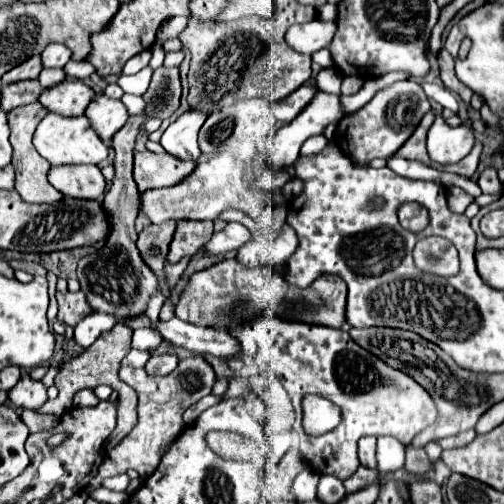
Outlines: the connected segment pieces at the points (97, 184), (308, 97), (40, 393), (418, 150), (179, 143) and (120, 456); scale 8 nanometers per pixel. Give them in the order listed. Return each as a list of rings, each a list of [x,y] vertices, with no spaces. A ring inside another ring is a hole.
[[[98,165],[52,167],[48,181],[62,195],[74,199],[100,199],[106,193],[106,181]]]
[[[302,85],[294,93],[290,93],[286,99],[274,103],[272,111],[278,119],[282,119],[284,123],[290,123],[302,113],[302,109],[314,99],[316,93],[318,93],[316,85]]]
[[[24,375],[10,391],[10,401],[22,409],[38,411],[46,403],[46,399],[46,387],[40,381],[30,379],[28,375]]]
[[[426,113],[426,117],[420,121],[418,129],[414,131],[414,137],[410,137],[410,141],[406,141],[406,145],[402,145],[402,149],[398,149],[398,157],[404,157],[404,159],[416,159],[416,161],[422,161],[426,165],[432,165],[432,167],[440,167],[440,169],[446,169],[434,161],[430,161],[426,157],[426,131],[430,129],[430,125],[434,123],[434,113]]]
[[[186,111],[180,115],[162,135],[160,145],[172,157],[180,157],[182,161],[200,159],[202,151],[198,149],[198,131],[204,125],[206,115],[198,111]]]
[[[188,357],[182,359],[178,367],[166,377],[150,377],[144,369],[120,367],[120,379],[138,393],[138,425],[114,449],[106,453],[104,463],[98,467],[96,477],[90,481],[92,489],[102,487],[104,479],[126,473],[128,469],[136,469],[140,477],[150,477],[150,473],[154,473],[160,463],[164,445],[184,429],[182,413],[212,391],[216,375],[202,357]],[[180,379],[184,379],[184,385]]]

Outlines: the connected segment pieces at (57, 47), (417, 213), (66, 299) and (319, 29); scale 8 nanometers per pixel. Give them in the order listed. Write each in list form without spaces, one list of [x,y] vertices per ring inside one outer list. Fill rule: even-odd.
[[[50,43],[42,51],[42,67],[64,67],[70,59],[70,49],[62,43]]]
[[[404,203],[398,209],[398,219],[408,231],[422,231],[428,225],[428,211],[418,203]]]
[[[82,291],[78,293],[56,293],[58,299],[58,321],[64,325],[76,325],[86,315],[94,313]]]
[[[314,19],[304,25],[292,25],[286,33],[286,43],[300,53],[312,55],[312,53],[328,47],[334,33],[336,33],[334,21]]]

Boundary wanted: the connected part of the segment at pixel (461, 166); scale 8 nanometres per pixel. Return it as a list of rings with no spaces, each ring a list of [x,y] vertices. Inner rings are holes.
[[[476,141],[474,149],[470,151],[468,157],[464,157],[462,161],[458,161],[456,165],[452,165],[452,171],[458,173],[458,175],[466,175],[466,177],[472,177],[476,173],[476,167],[478,167],[478,157],[482,153],[482,143]]]

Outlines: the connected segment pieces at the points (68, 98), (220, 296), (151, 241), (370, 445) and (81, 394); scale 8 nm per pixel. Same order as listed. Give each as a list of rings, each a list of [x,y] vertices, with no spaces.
[[[68,79],[56,87],[44,89],[38,101],[52,113],[58,113],[64,117],[78,117],[78,115],[84,115],[94,95],[96,93],[92,91],[92,87],[88,87],[84,81]]]
[[[236,257],[224,259],[208,269],[196,271],[176,305],[176,317],[198,327],[234,331],[254,317],[272,311],[282,321],[298,321],[308,325],[326,325],[340,329],[346,323],[346,283],[336,275],[322,275],[310,287],[298,289],[268,265],[246,267]]]
[[[166,221],[162,225],[148,225],[138,235],[140,257],[150,265],[150,269],[160,277],[166,267],[166,253],[170,249],[172,235],[176,231],[176,221]]]
[[[370,436],[359,440],[358,457],[364,467],[378,469],[378,463],[376,463],[376,437]]]
[[[82,389],[74,395],[74,405],[76,407],[90,407],[90,405],[98,405],[100,399],[96,397],[96,393],[92,389]]]

